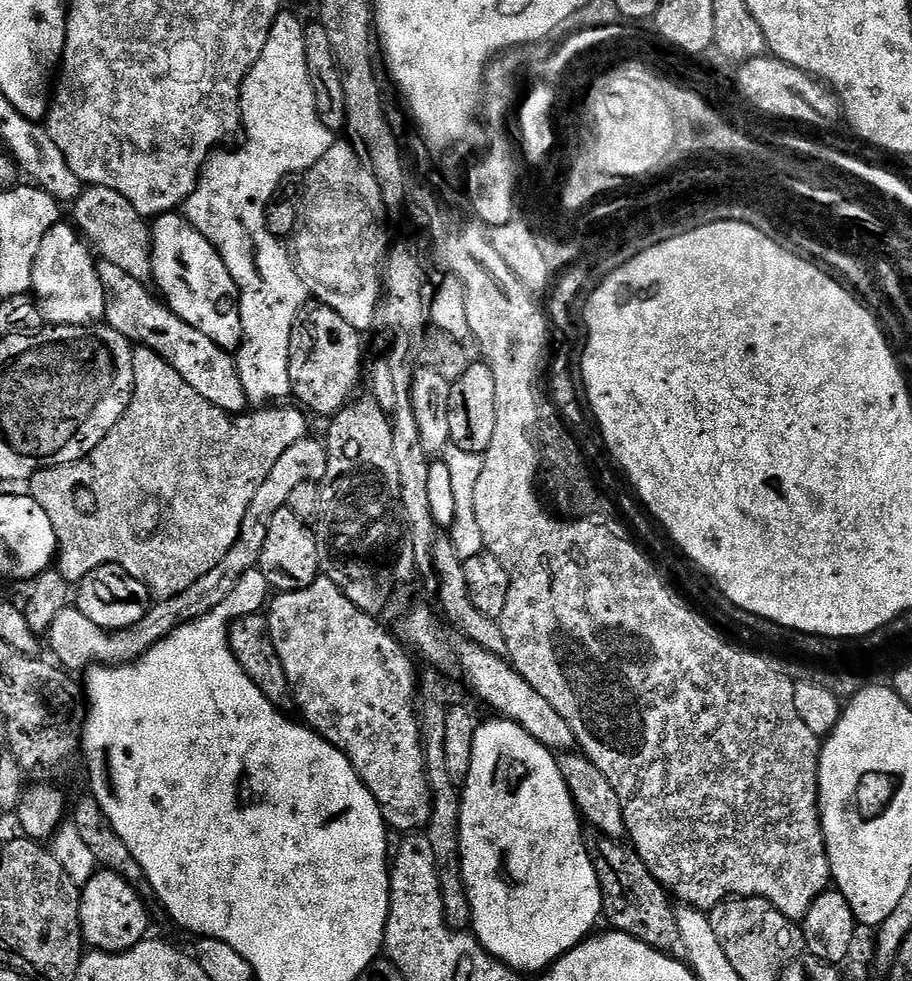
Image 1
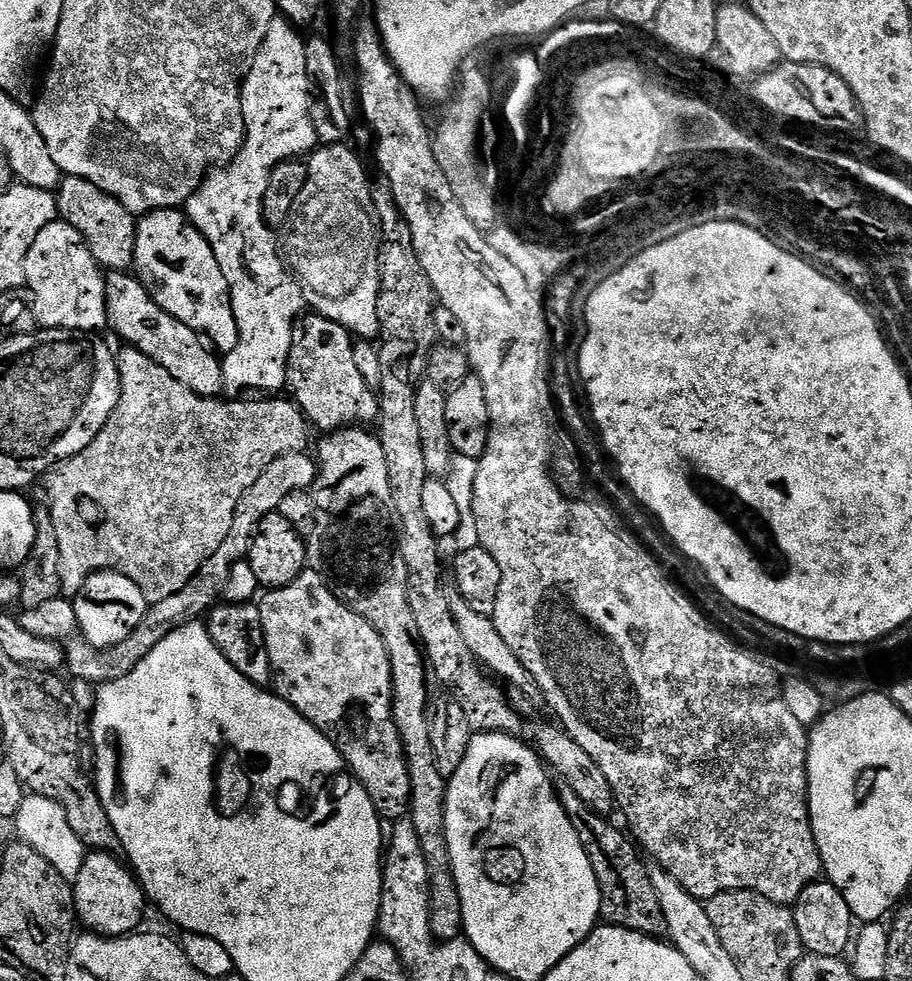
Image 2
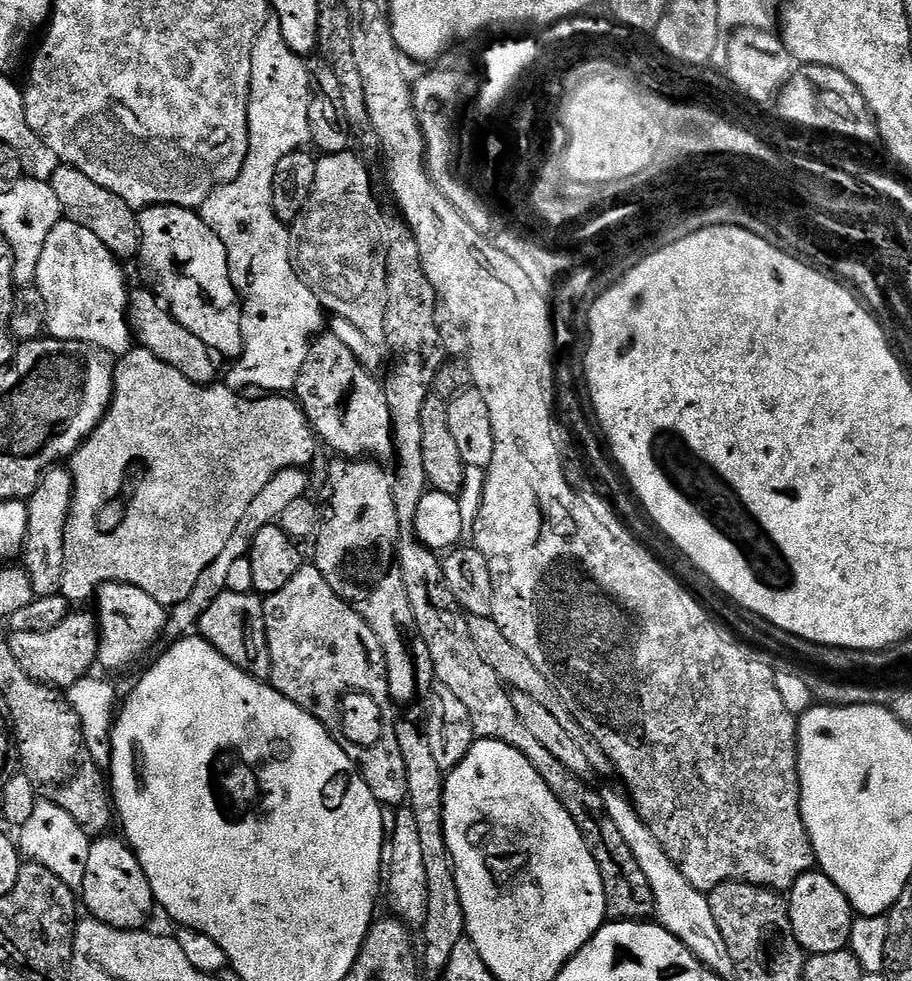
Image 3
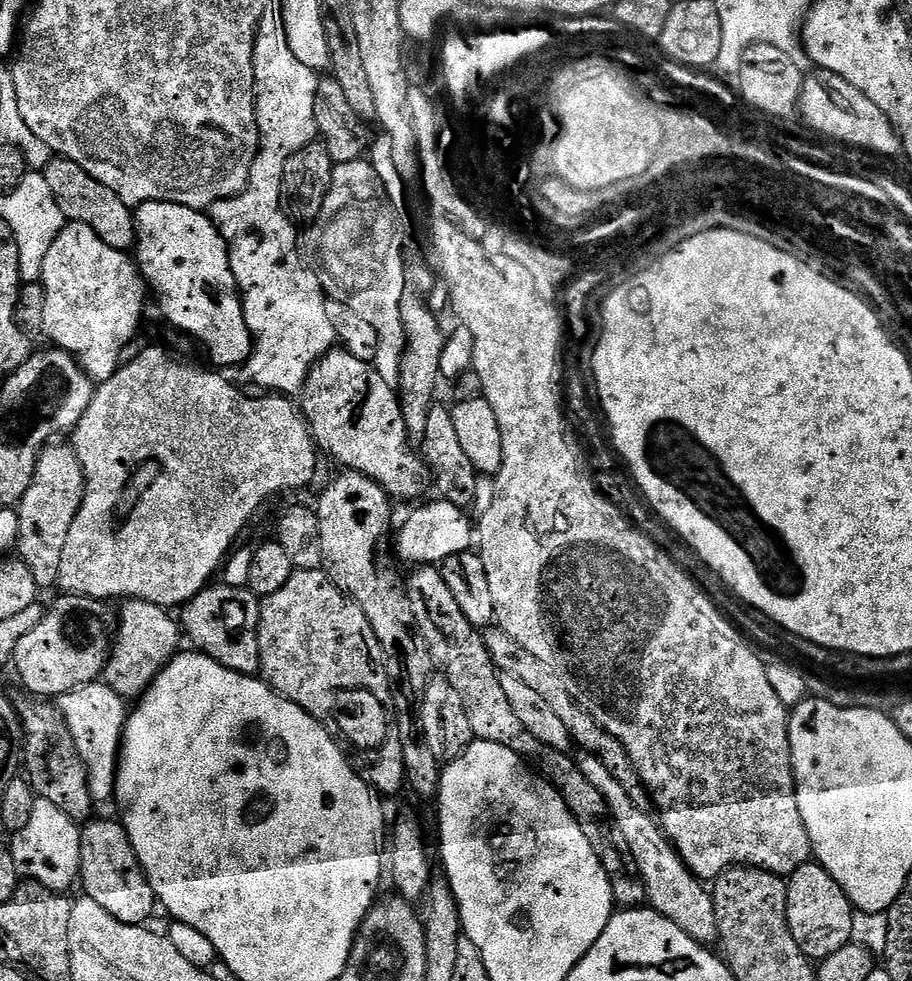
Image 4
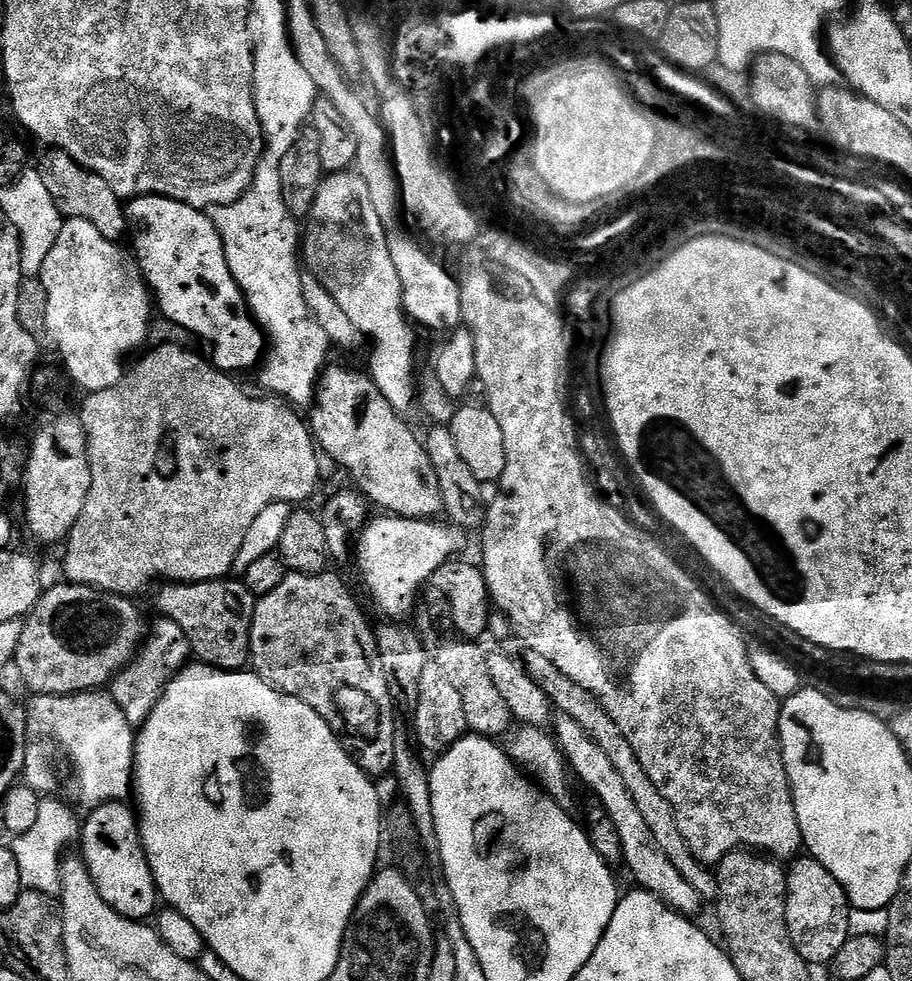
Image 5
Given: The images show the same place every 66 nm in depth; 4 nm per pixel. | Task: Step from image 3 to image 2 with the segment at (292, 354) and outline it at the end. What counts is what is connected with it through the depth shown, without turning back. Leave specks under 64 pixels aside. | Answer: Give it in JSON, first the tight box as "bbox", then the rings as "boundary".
{"bbox":[186,18,318,394],"boundary":[[[277,18],[274,22],[270,22],[270,30],[266,30],[266,38],[262,42],[262,46],[258,50],[258,54],[252,63],[252,69],[249,70],[247,78],[244,79],[244,89],[242,90],[242,114],[244,115],[244,126],[246,135],[244,137],[244,147],[240,150],[240,155],[230,164],[217,167],[209,172],[208,177],[204,180],[204,185],[198,189],[188,200],[186,205],[186,215],[192,221],[192,225],[200,231],[206,238],[206,242],[210,242],[210,246],[214,250],[214,254],[218,258],[218,262],[222,266],[222,270],[228,279],[228,289],[232,295],[232,309],[234,310],[234,318],[238,322],[238,330],[240,331],[240,341],[234,350],[230,350],[222,360],[224,370],[224,386],[225,389],[241,388],[244,394],[276,394],[281,387],[282,389],[288,382],[288,360],[292,356],[292,341],[298,335],[298,321],[301,319],[300,311],[306,308],[306,292],[299,280],[290,271],[289,265],[286,263],[285,257],[282,255],[282,248],[276,245],[277,233],[269,228],[268,221],[264,218],[264,195],[272,181],[272,173],[277,167],[285,162],[295,161],[297,158],[304,158],[309,155],[317,147],[318,131],[317,121],[314,119],[314,85],[310,77],[307,76],[306,70],[306,43],[305,37],[300,37],[301,32],[297,25],[291,20]]]}

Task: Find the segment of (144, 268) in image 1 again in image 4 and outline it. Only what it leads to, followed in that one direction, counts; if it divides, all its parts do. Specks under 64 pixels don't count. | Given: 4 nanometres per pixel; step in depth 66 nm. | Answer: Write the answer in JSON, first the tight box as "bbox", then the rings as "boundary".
{"bbox":[42,158,136,252],"boundary":[[[53,158],[43,168],[42,174],[49,184],[50,190],[54,190],[54,198],[62,210],[65,221],[82,226],[90,226],[106,246],[114,246],[114,250],[128,252],[136,246],[136,218],[133,209],[128,207],[114,190],[102,186],[98,178],[86,174],[82,166],[63,158]]]}

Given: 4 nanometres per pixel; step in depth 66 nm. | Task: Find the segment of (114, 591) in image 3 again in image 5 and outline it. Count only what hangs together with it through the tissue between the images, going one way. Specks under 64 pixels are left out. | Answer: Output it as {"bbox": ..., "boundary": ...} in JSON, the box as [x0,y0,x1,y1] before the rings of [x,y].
{"bbox":[110,616,192,726],"boundary":[[[165,616],[156,618],[153,624],[151,621],[150,631],[147,633],[144,643],[140,645],[140,651],[136,653],[132,663],[113,678],[110,685],[112,700],[118,702],[126,722],[133,726],[144,724],[160,700],[164,687],[183,668],[188,667],[192,659],[192,647],[186,634],[182,634],[182,626],[178,626],[178,622]]]}

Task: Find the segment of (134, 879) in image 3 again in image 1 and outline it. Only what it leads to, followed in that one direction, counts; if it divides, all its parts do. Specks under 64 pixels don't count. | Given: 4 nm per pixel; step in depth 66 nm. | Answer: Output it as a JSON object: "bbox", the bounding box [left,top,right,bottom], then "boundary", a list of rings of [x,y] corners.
{"bbox":[80,870,149,952],"boundary":[[[97,870],[82,887],[80,894],[80,929],[84,935],[84,943],[89,949],[97,952],[125,952],[140,943],[149,935],[148,908],[145,897],[139,896],[136,887],[125,876],[117,872]]]}

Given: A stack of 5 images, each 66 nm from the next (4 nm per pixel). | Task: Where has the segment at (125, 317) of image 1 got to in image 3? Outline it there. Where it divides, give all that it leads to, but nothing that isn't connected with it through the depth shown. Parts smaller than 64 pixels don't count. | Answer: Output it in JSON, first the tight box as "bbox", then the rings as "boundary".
{"bbox":[128,291,217,385],"boundary":[[[133,291],[128,297],[128,326],[132,329],[132,335],[138,341],[139,347],[150,350],[154,358],[162,358],[162,362],[186,374],[190,382],[206,385],[213,383],[217,379],[215,364],[217,361],[213,353],[202,342],[202,338],[190,334],[186,326],[178,323],[167,307],[162,306],[155,292],[143,291]]]}

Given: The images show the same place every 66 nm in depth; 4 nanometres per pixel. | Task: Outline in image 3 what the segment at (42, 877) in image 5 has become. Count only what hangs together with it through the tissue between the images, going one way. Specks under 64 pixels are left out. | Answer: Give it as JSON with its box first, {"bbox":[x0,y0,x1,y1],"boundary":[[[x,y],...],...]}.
{"bbox":[16,799,92,890],"boundary":[[[37,799],[29,821],[22,824],[18,832],[20,836],[17,835],[16,838],[17,847],[27,861],[46,866],[51,873],[74,890],[83,887],[92,840],[66,810],[46,799]]]}

